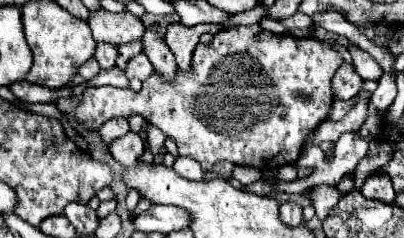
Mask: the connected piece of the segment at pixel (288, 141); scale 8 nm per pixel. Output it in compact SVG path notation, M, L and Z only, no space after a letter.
M257 24L235 26L219 32L209 46L199 44L193 54L193 68L189 72L179 72L177 84L161 84L161 80L157 80L157 74L153 74L143 82L141 92L115 86L87 88L81 96L61 98L57 106L61 112L73 114L87 128L99 128L109 118L129 118L131 112L137 112L161 128L163 134L175 138L179 156L195 158L201 162L203 172L209 172L219 160L227 160L237 166L273 170L297 162L309 134L329 118L333 104L331 78L341 64L343 56L321 40L273 34L261 30Z

